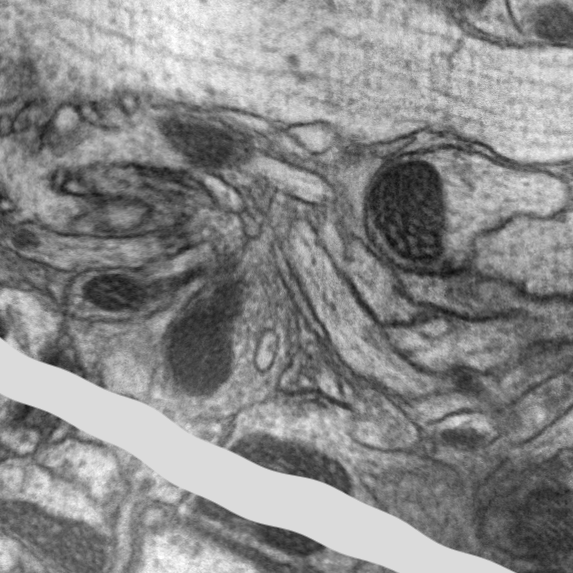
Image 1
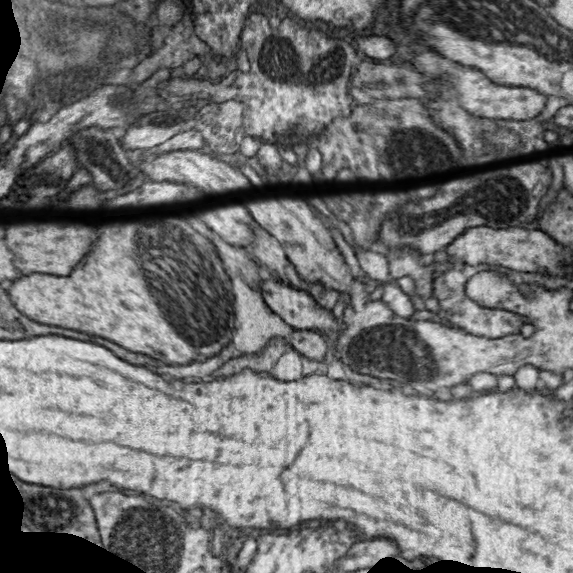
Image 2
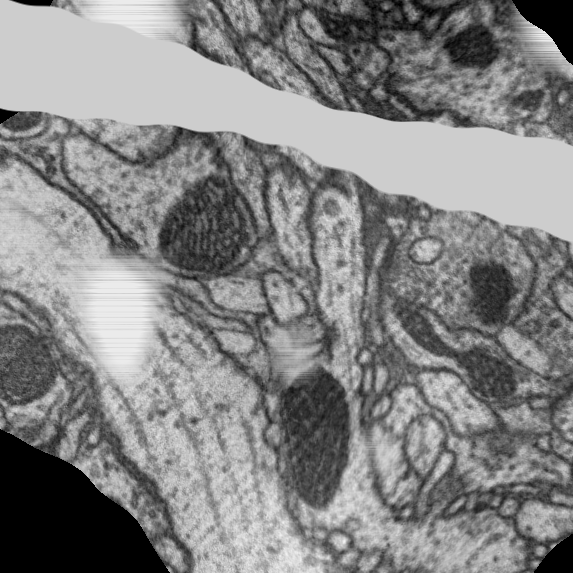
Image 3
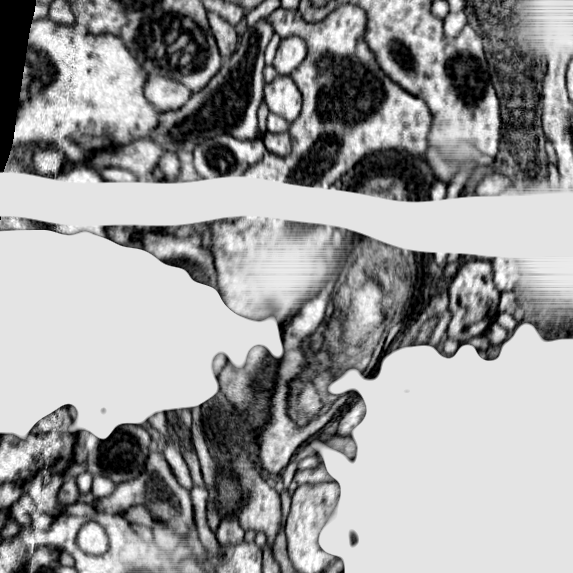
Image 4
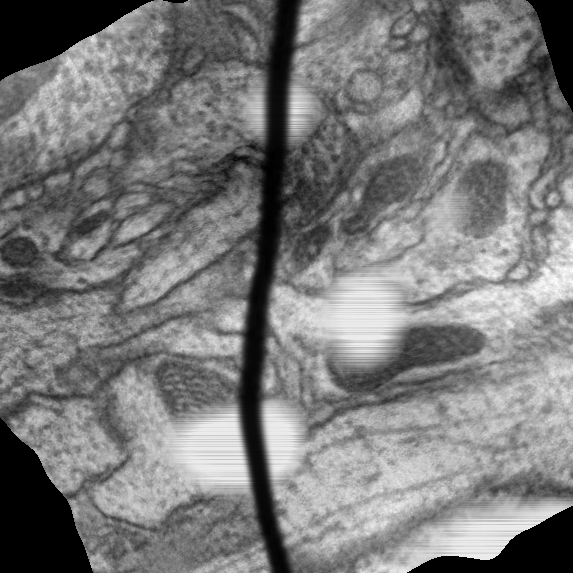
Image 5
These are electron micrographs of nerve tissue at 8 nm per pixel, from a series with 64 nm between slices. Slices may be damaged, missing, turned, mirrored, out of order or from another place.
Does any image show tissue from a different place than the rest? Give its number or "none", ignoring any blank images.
4

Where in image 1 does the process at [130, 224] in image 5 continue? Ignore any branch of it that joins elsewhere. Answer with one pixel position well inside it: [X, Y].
[431, 408]

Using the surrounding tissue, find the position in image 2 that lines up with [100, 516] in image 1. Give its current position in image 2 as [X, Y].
[461, 48]

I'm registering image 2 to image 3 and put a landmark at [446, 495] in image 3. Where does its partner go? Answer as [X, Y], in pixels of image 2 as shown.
[552, 312]

